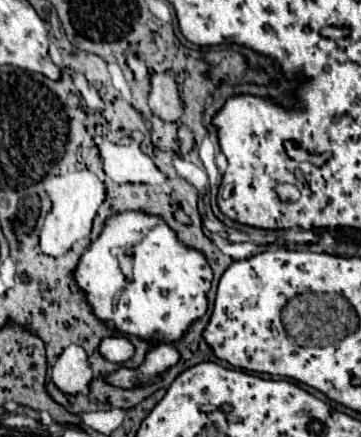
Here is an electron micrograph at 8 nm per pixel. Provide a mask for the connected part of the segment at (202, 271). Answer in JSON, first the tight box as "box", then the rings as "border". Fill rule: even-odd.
{"box":[74,211,212,389],"border":[[[132,211],[132,213],[116,213],[114,217],[106,219],[106,229],[82,255],[78,269],[74,271],[74,279],[76,279],[76,285],[82,291],[86,291],[86,299],[98,319],[106,321],[110,327],[128,335],[138,335],[142,339],[162,339],[158,347],[148,351],[144,365],[140,365],[136,371],[126,369],[124,366],[106,377],[108,383],[130,389],[136,383],[154,383],[158,375],[162,375],[168,367],[178,363],[180,355],[176,347],[172,345],[172,341],[180,339],[188,331],[190,323],[206,313],[208,309],[206,291],[210,289],[210,283],[212,283],[212,269],[208,267],[200,251],[188,249],[178,241],[176,233],[166,225],[162,217]],[[122,257],[130,257],[130,271],[124,271]]]}

